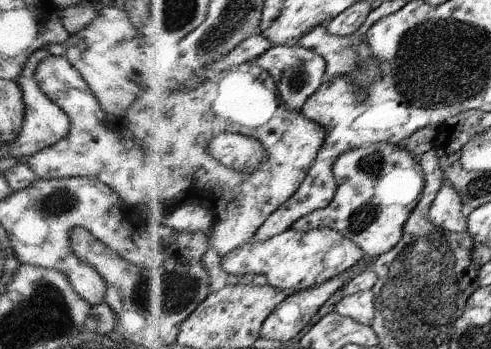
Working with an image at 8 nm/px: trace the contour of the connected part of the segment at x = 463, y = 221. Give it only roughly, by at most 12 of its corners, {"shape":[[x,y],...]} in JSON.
{"shape":[[444,177],[430,221],[447,232],[467,232],[468,209]]}

